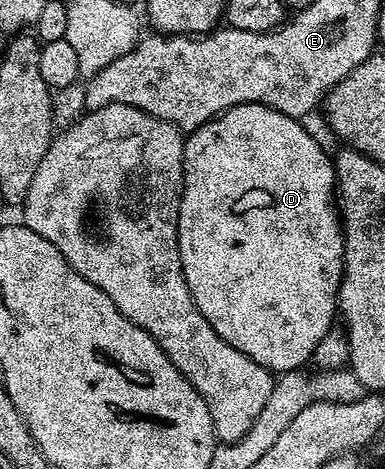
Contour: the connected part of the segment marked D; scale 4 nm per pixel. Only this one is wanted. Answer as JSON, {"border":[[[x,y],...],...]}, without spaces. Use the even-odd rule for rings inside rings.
{"border":[[[249,103],[226,109],[198,129],[190,130],[183,143],[183,198],[179,204],[177,239],[185,283],[189,283],[193,303],[197,303],[201,315],[209,319],[209,327],[213,327],[225,343],[237,347],[237,351],[249,355],[249,359],[275,375],[302,370],[306,366],[303,364],[311,361],[317,343],[321,343],[321,339],[325,339],[327,332],[336,324],[339,285],[343,282],[343,226],[336,205],[335,166],[329,153],[327,157],[318,139],[303,124],[302,120],[270,109],[267,105]]]}

